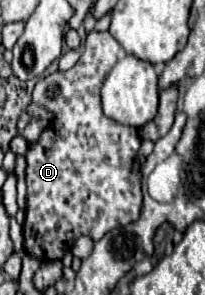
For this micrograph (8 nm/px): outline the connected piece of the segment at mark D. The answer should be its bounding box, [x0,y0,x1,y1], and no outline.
[25,32,143,260]

